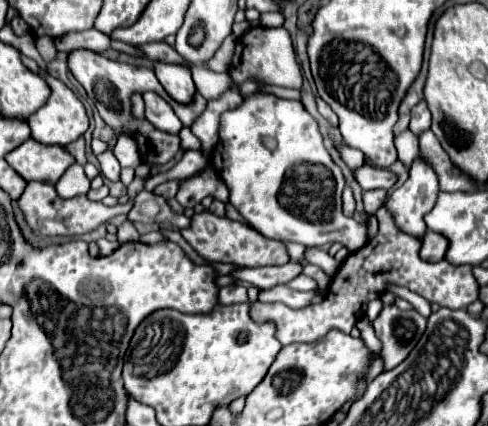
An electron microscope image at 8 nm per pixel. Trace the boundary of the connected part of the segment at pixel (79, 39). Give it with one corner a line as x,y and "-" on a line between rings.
90,28
84,32
70,32
70,34
56,38
56,48
58,48
58,52
70,52
76,48
106,52
106,50
110,50
110,36
96,28

